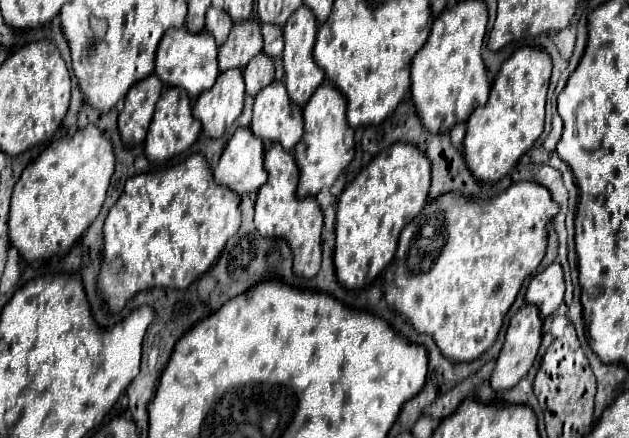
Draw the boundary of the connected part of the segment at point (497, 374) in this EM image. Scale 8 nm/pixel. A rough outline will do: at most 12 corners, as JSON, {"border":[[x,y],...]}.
{"border":[[537,305],[511,317],[491,375],[509,391],[527,375],[543,337]]}

